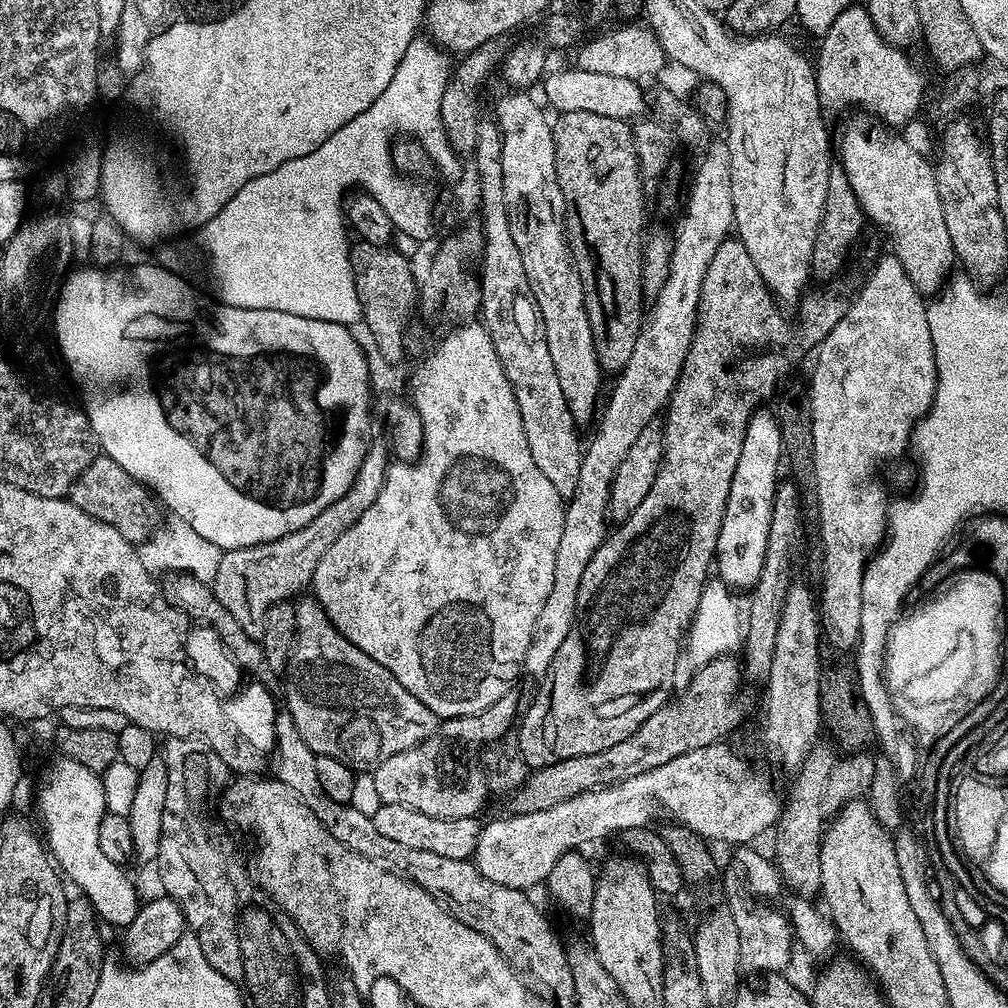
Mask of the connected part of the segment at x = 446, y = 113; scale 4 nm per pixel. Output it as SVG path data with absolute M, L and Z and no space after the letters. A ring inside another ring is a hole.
M495 36L494 39L488 39L474 49L474 51L467 53L461 60L463 60L457 67L453 67L449 75L446 90L443 91L442 106L440 107L440 117L443 120L443 128L447 132L448 141L451 143L452 150L457 155L463 154L471 155L475 151L477 142L477 126L480 121L480 102L478 96L482 90L484 82L491 76L492 72L496 71L503 65L504 59L508 54L510 47L509 39L505 36Z

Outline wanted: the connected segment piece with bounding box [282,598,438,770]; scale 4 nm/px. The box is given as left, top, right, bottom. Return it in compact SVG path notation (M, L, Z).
M307 598L308 600L302 599L297 599L294 604L297 614L296 636L292 646L292 652L288 656L287 667L282 673L282 688L284 684L284 700L288 703L285 704L286 710L290 714L290 718L294 718L294 726L298 730L298 734L302 734L302 742L306 742L306 746L310 746L312 752L315 752L317 756L338 758L338 762L347 764L353 770L361 770L360 768L372 770L386 758L390 758L394 754L402 754L402 750L410 750L414 746L418 746L424 739L437 731L438 717L426 705L418 702L418 698L414 698L414 694L410 694L410 690L406 690L406 686L402 686L402 682L398 682L398 678L394 678L394 674L390 674L390 670L386 670L386 666L374 662L374 658L370 658L370 654L358 650L358 646L354 646L354 642L350 642L343 636L332 625L330 618L325 614L322 606L315 598Z

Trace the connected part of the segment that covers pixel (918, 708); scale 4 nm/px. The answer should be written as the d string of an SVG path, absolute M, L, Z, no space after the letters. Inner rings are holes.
M964 570L959 573L960 576L941 596L933 598L929 604L921 606L917 612L912 612L908 617L897 619L892 625L887 637L886 643L882 649L883 675L882 680L886 685L887 694L891 697L891 703L894 705L894 712L901 721L912 723L911 731L920 735L919 743L939 745L942 738L946 738L950 734L959 734L969 722L974 718L974 713L980 709L980 696L991 692L992 687L996 684L996 668L1000 668L1000 584L996 584L996 580L992 580L992 576L980 576L975 570ZM988 640L992 640L992 644L996 644L996 648L988 648Z

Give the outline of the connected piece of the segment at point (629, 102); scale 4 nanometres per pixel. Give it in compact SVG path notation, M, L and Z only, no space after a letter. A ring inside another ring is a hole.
M573 67L572 72L549 71L543 77L542 89L548 99L549 109L557 108L557 113L589 112L602 114L606 118L618 118L629 122L643 117L644 92L639 83L626 78L614 78L614 74L594 74L590 70ZM636 116L636 117L635 117Z

